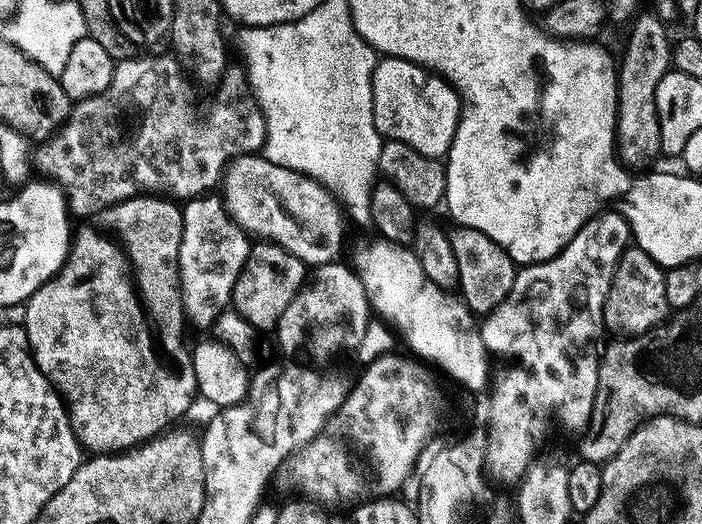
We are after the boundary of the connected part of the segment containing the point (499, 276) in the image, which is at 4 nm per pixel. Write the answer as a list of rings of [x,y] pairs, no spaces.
[[[456,226],[453,229],[448,232],[448,237],[450,238],[450,246],[454,246],[454,258],[458,262],[459,295],[473,314],[484,318],[495,313],[510,294],[514,286],[518,265],[512,261],[510,254],[506,254],[503,246],[486,238],[486,234],[473,228]]]

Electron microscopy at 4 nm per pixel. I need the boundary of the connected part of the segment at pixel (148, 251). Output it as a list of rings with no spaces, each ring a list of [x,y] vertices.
[[[141,194],[132,196],[122,203],[110,207],[110,218],[116,216],[116,224],[122,230],[124,238],[128,240],[128,246],[132,250],[132,256],[138,264],[138,268],[180,268],[180,248],[182,232],[184,230],[183,209],[173,200],[156,194]]]

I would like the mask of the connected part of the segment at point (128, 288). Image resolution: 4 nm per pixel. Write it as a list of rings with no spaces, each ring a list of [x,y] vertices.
[[[84,226],[75,229],[70,246],[76,252],[69,248],[64,267],[24,304],[28,346],[38,370],[63,396],[81,449],[92,454],[122,452],[160,435],[187,413],[197,395],[196,376],[190,370],[179,376],[175,367],[167,368],[160,361],[154,328],[134,283],[134,273],[125,272],[120,252],[108,240],[100,240],[96,232],[87,233]]]

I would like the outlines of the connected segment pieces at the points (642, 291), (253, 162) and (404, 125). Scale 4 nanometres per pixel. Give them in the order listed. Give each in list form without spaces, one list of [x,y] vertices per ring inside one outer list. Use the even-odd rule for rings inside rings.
[[[635,246],[625,248],[620,264],[616,267],[604,307],[604,326],[613,337],[640,338],[665,323],[663,320],[670,315],[670,309],[664,274],[665,269],[654,263],[646,250]]]
[[[253,154],[229,163],[222,177],[223,188],[222,199],[228,213],[253,237],[282,246],[306,266],[330,264],[339,257],[336,255],[344,240],[341,205],[311,176],[278,166],[262,154]]]
[[[383,57],[372,75],[375,128],[381,137],[404,141],[427,157],[441,159],[452,145],[460,122],[462,100],[458,91],[443,77],[429,73],[419,64],[396,57]]]

